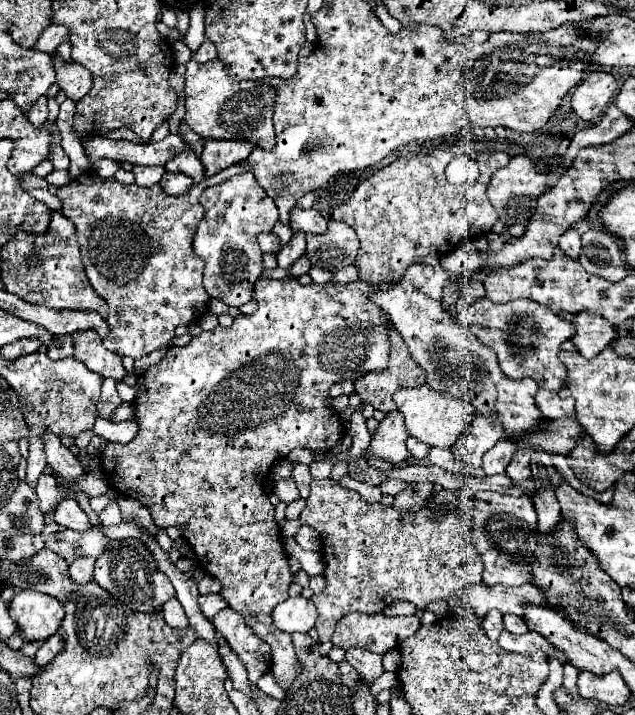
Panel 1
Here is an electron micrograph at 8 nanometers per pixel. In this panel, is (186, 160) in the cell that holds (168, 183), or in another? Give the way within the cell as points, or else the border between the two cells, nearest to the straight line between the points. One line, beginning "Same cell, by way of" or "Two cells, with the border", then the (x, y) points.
Two cells, with the border (167, 171), (170, 171), (174, 174), (187, 174), (193, 180), (193, 182)

